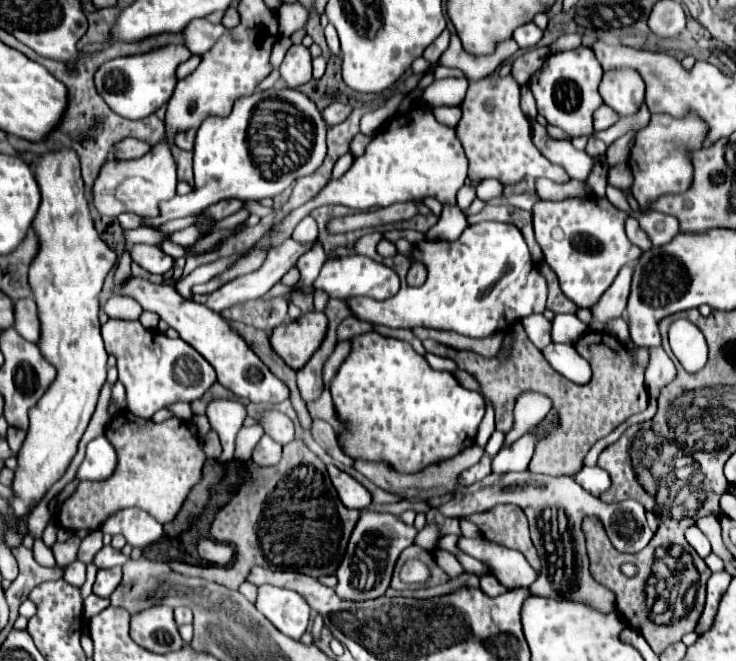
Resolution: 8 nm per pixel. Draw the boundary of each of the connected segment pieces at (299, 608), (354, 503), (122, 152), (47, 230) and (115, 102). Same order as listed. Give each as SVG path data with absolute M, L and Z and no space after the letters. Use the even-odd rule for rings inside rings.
M260 586L256 608L286 636L300 638L310 622L308 602L294 590Z
M328 466L328 472L330 472L330 480L332 480L334 488L338 490L338 496L340 496L340 500L346 508L360 510L360 508L370 506L372 496L356 478L352 478L350 474L338 470L336 466Z
M124 138L116 144L116 158L130 160L130 158L140 158L150 150L150 146L138 138Z
M70 150L52 152L42 158L34 158L34 164L38 186L42 190L42 204L34 218L34 230L40 238L40 254L30 266L28 282L38 304L42 326L38 346L44 358L48 358L48 362L58 370L58 376L40 402L30 410L28 436L18 452L18 468L12 484L16 494L12 506L16 516L14 520L6 520L6 544L10 548L18 546L22 534L26 534L26 516L30 506L36 504L70 466L78 442L96 410L100 388L106 382L108 360L98 320L100 290L117 259L94 230L76 154ZM20 518L22 524L14 532L12 526Z
M166 46L156 52L140 56L124 56L104 62L94 74L94 86L104 102L120 116L138 120L157 111L166 104L176 86L176 68L180 62L188 60L192 52L186 46Z

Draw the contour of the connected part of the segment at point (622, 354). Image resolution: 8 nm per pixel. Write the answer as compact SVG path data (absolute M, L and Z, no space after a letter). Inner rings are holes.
M516 322L516 326L512 326L512 332L514 332L514 348L512 348L512 356L506 362L500 362L496 356L494 358L482 358L482 356L478 356L474 352L452 350L448 346L442 346L442 344L432 342L432 340L422 342L422 344L424 344L426 352L432 352L436 356L452 358L458 368L470 372L480 382L480 388L482 388L484 396L492 400L494 410L496 410L496 424L510 424L510 430L514 426L514 404L516 404L516 400L518 400L520 394L524 394L524 392L540 392L540 394L548 396L552 400L552 410L556 410L556 414L558 414L558 422L556 422L556 426L552 426L552 430L540 434L540 440L538 440L536 450L534 450L534 458L530 462L530 472L548 474L548 476L574 476L574 474L578 474L582 470L584 456L596 444L596 440L608 436L612 430L616 430L630 416L646 410L649 394L644 384L644 373L646 372L646 366L648 366L648 350L646 348L636 348L632 352L620 340L616 340L614 336L610 336L606 332L586 332L576 342L576 348L578 348L580 356L584 356L590 362L592 372L594 372L594 378L586 386L578 386L578 384L570 382L570 380L566 380L564 376L560 376L546 362L546 358L542 356L542 352L536 350L536 346L532 346L532 342L528 340L528 336L524 334L524 328L520 326L520 322Z

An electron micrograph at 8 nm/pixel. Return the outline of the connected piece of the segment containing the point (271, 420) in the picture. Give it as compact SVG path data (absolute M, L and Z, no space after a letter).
M276 410L264 412L262 414L262 426L264 426L266 434L270 438L274 438L276 442L280 442L282 446L290 444L294 440L294 422L286 414L280 414Z

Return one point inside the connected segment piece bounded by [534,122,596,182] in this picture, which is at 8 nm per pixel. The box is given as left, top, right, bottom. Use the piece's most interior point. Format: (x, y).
(578, 164)

